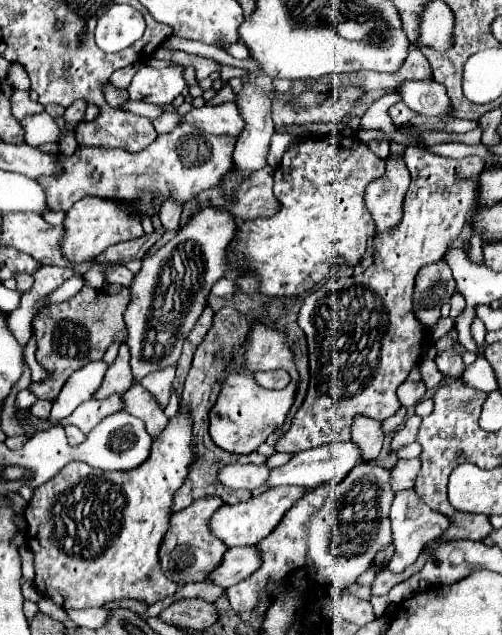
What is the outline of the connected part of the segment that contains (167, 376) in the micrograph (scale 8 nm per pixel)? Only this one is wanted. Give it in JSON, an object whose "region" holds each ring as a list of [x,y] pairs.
{"region":[[[166,367],[150,375],[146,375],[140,385],[152,395],[152,397],[158,397],[158,405],[162,409],[166,409],[168,405],[168,399],[170,399],[170,391],[172,391],[173,381],[175,379],[175,368]]]}

